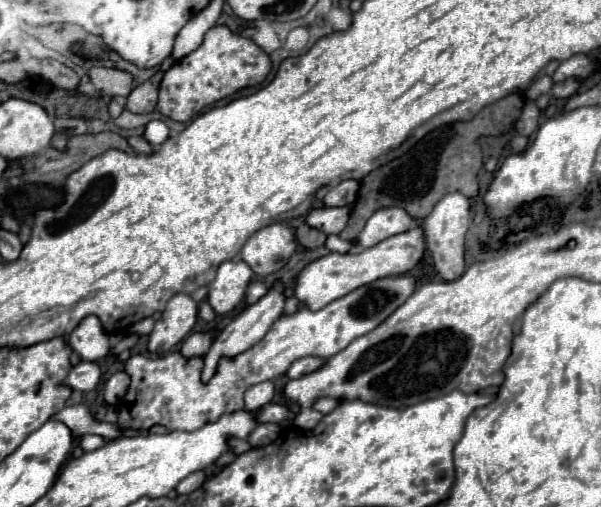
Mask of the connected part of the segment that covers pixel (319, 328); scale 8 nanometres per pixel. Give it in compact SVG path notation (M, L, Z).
M384 277L378 279L370 285L358 287L352 293L328 303L326 307L318 309L318 311L310 311L308 307L298 309L292 315L282 315L274 321L274 325L270 327L270 331L264 335L262 341L258 341L254 347L246 349L244 353L236 355L236 357L220 357L216 373L212 375L212 379L208 383L202 383L202 369L204 369L204 359L202 357L184 357L180 351L172 351L164 357L144 357L144 355L132 355L126 361L126 369L134 369L130 371L130 387L128 387L128 395L136 395L134 401L122 401L122 405L118 407L118 425L124 429L132 429L132 431L144 431L150 429L154 425L162 425L174 431L196 431L200 427L204 427L206 423L216 423L222 415L226 413L234 413L244 409L242 403L242 395L246 393L248 387L262 383L262 381L274 381L286 375L286 371L290 369L290 365L302 357L322 357L322 359L330 359L332 355L336 355L338 351L346 349L356 337L366 335L368 331L372 331L374 327L378 327L378 323L382 323L392 311L396 311L414 291L416 279L414 277Z

